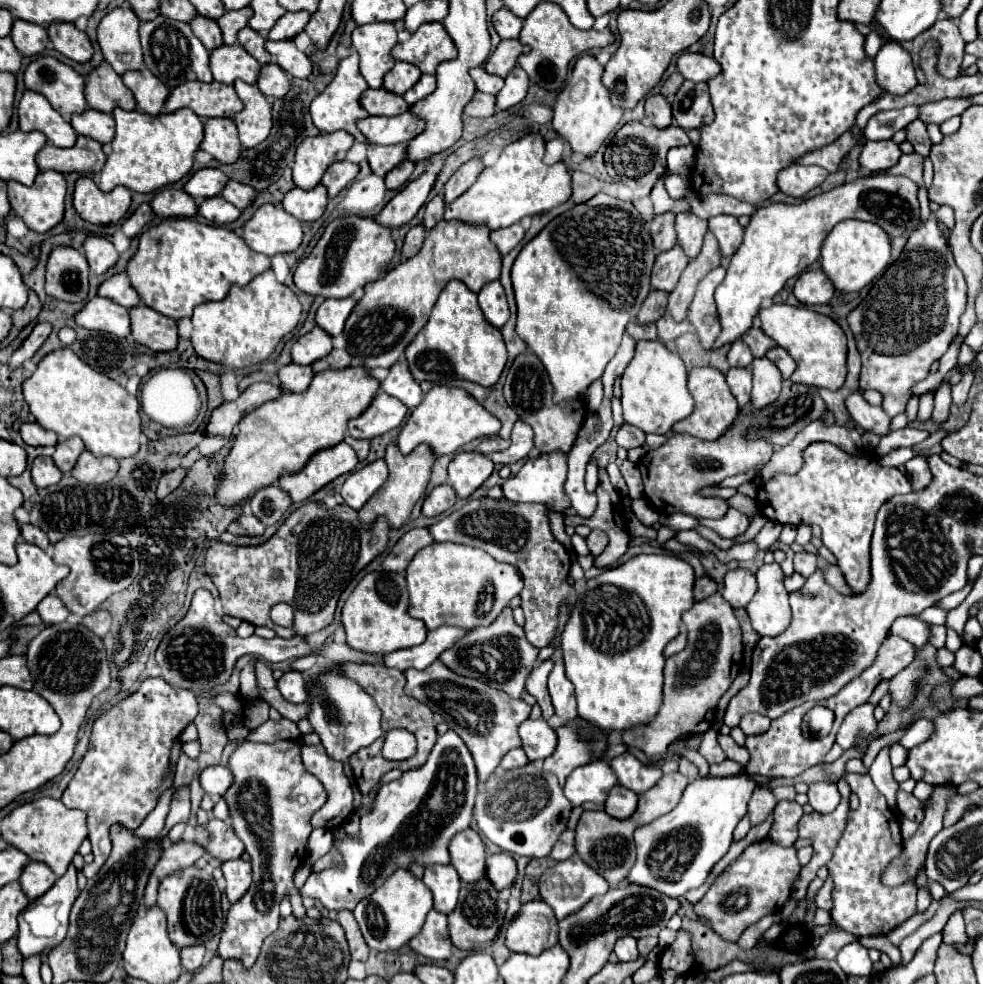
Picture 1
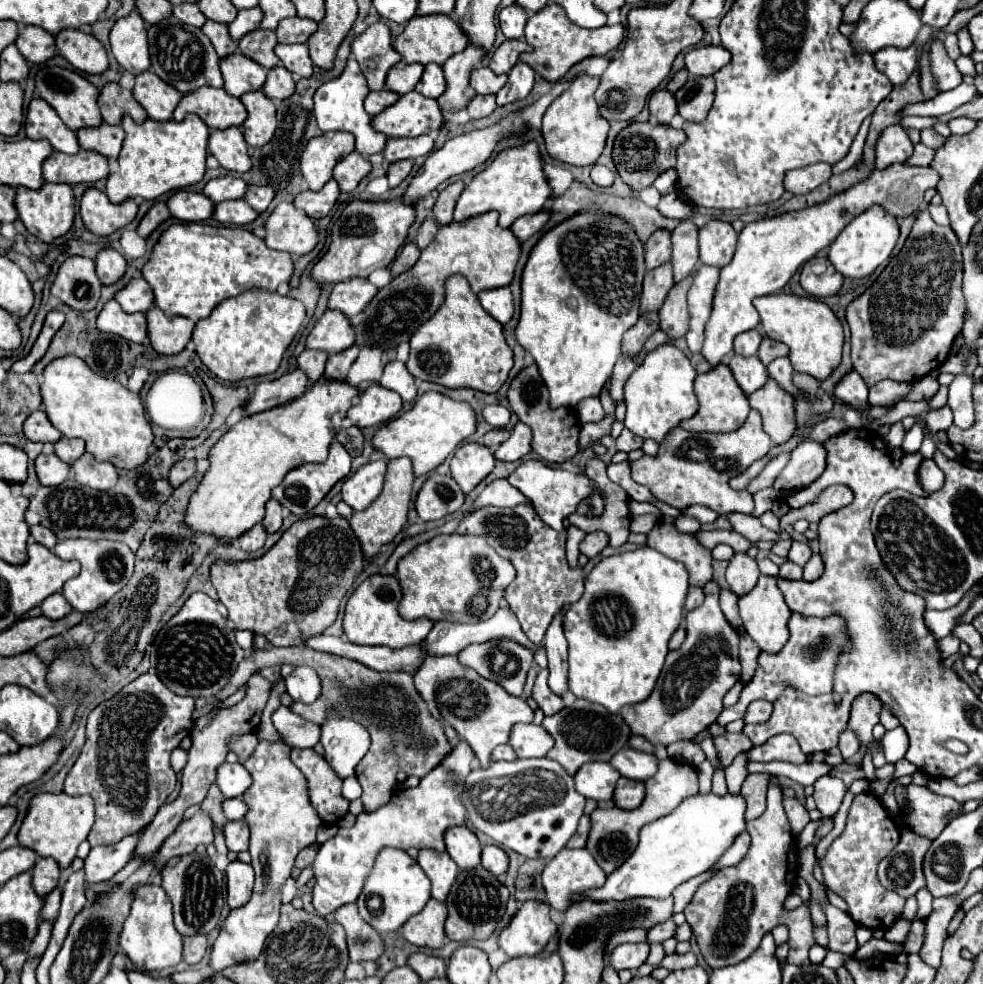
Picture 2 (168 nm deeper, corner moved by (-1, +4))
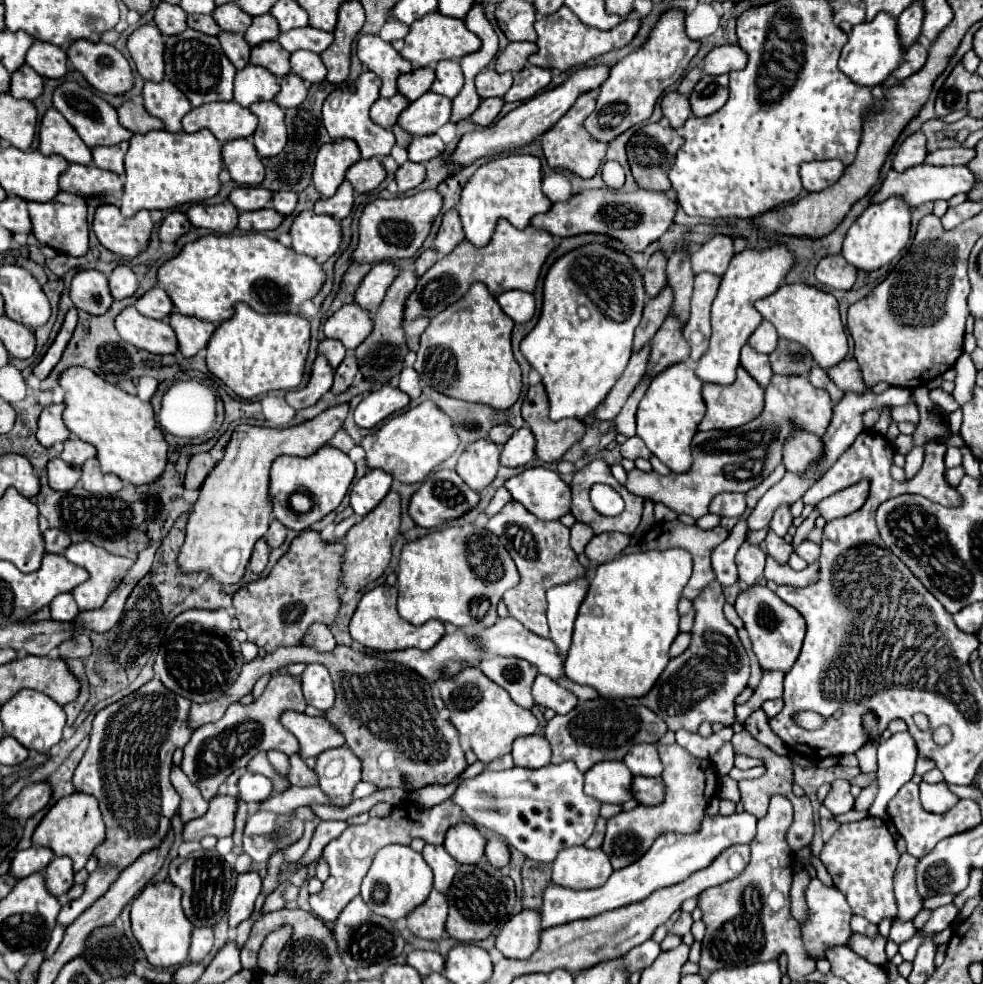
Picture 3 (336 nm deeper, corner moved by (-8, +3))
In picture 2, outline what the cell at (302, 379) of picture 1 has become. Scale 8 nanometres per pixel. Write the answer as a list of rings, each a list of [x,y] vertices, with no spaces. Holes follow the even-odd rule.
[[[305,349],[305,351],[297,357],[297,367],[299,367],[301,371],[305,371],[305,375],[307,375],[307,379],[309,379],[311,383],[315,383],[315,381],[323,375],[327,357],[329,357],[327,353]]]

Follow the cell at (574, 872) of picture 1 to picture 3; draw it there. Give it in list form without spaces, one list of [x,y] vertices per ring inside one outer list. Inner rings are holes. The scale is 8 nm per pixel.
[[[572,846],[572,848],[562,850],[552,864],[552,882],[558,886],[564,886],[564,888],[572,888],[572,890],[600,888],[602,884],[606,884],[610,874],[612,874],[612,866],[602,848],[590,850],[586,846]]]

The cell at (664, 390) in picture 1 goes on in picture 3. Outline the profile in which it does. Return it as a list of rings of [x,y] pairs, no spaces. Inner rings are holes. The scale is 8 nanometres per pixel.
[[[680,362],[680,366],[672,366],[672,370],[664,370],[660,378],[654,378],[638,404],[636,422],[638,422],[638,436],[650,448],[660,462],[664,462],[672,472],[682,474],[692,466],[690,444],[694,434],[698,432],[698,424],[706,414],[704,400],[700,396],[702,382],[696,380],[694,368],[688,362]]]

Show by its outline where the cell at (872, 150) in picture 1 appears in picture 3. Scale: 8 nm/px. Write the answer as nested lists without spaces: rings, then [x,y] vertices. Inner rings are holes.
[[[916,132],[916,134],[908,136],[900,144],[900,148],[898,148],[896,156],[894,156],[892,166],[898,172],[904,172],[904,170],[908,170],[908,168],[912,168],[916,164],[922,164],[926,154],[928,154],[928,150],[926,150],[926,136],[922,132]]]

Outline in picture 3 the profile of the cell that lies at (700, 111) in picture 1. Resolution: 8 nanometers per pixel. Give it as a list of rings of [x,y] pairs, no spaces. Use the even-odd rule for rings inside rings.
[[[704,74],[690,94],[694,116],[710,116],[728,102],[728,74]]]

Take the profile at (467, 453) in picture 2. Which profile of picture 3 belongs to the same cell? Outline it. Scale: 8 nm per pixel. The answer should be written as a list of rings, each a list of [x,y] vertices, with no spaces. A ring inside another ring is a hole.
[[[482,438],[464,448],[464,452],[458,458],[456,472],[472,490],[480,492],[496,478],[500,466],[498,458],[500,458],[498,446],[492,440]]]

